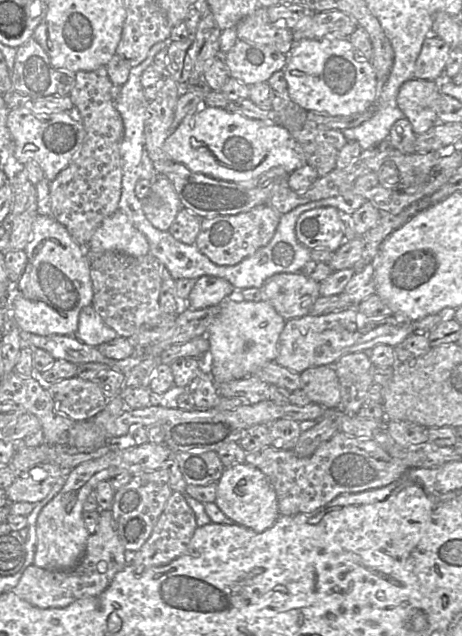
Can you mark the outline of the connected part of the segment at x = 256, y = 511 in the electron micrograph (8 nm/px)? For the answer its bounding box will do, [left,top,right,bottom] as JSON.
[214,462,280,532]

